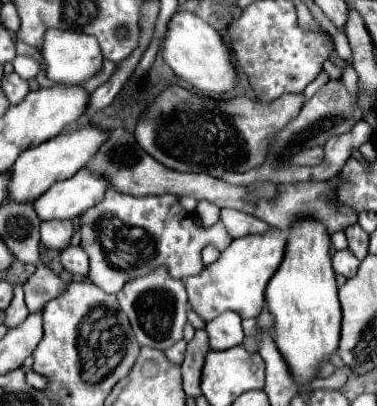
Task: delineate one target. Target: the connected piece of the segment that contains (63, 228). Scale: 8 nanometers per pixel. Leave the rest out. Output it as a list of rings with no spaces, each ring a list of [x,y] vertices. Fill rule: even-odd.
[[[52,219],[52,221],[46,221],[40,225],[40,239],[46,247],[50,249],[58,249],[62,251],[70,239],[72,239],[72,233],[74,233],[74,225],[72,221],[58,221],[58,219]]]

